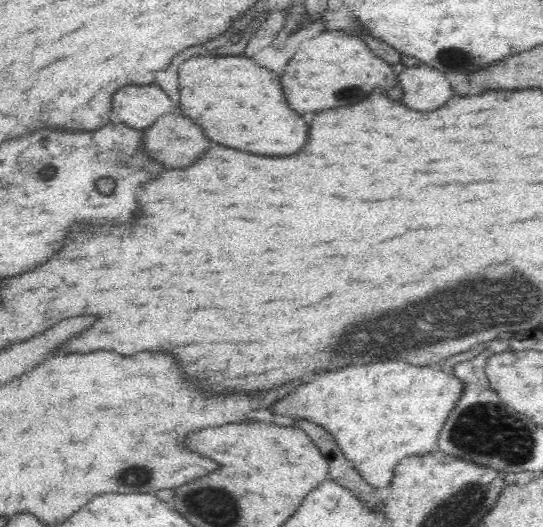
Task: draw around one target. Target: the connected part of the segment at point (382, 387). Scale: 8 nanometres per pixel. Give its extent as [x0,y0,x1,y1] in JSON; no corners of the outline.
[274,359,464,488]

